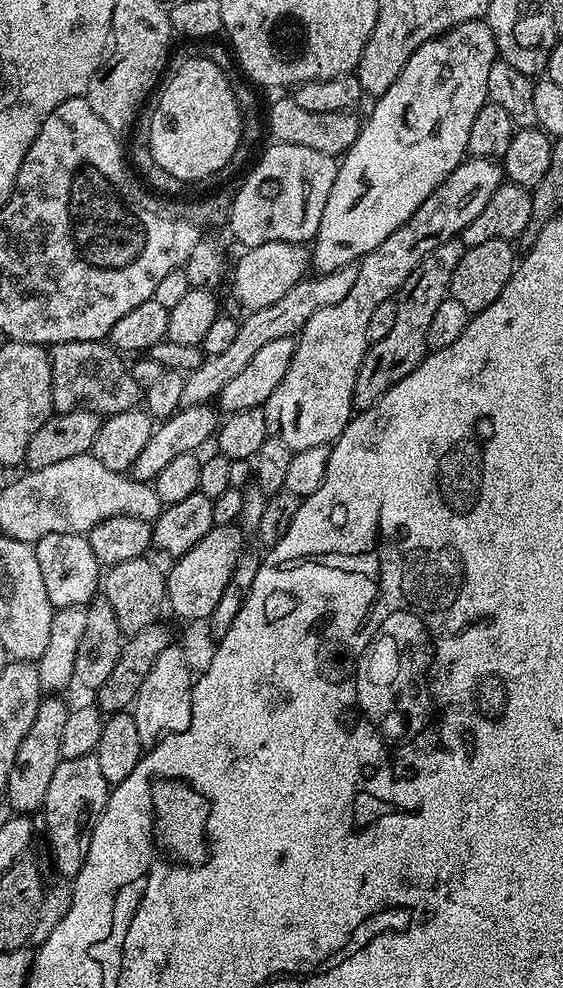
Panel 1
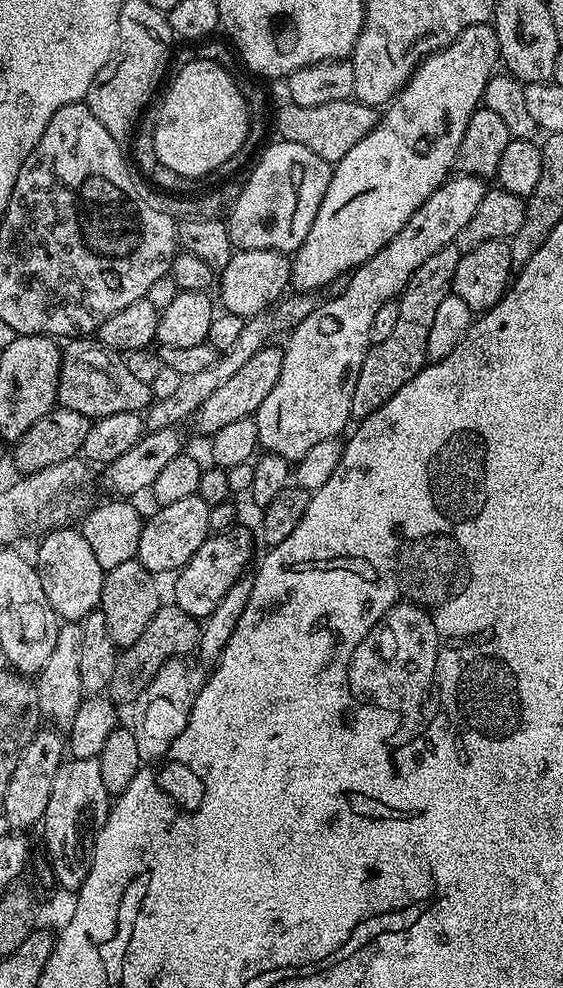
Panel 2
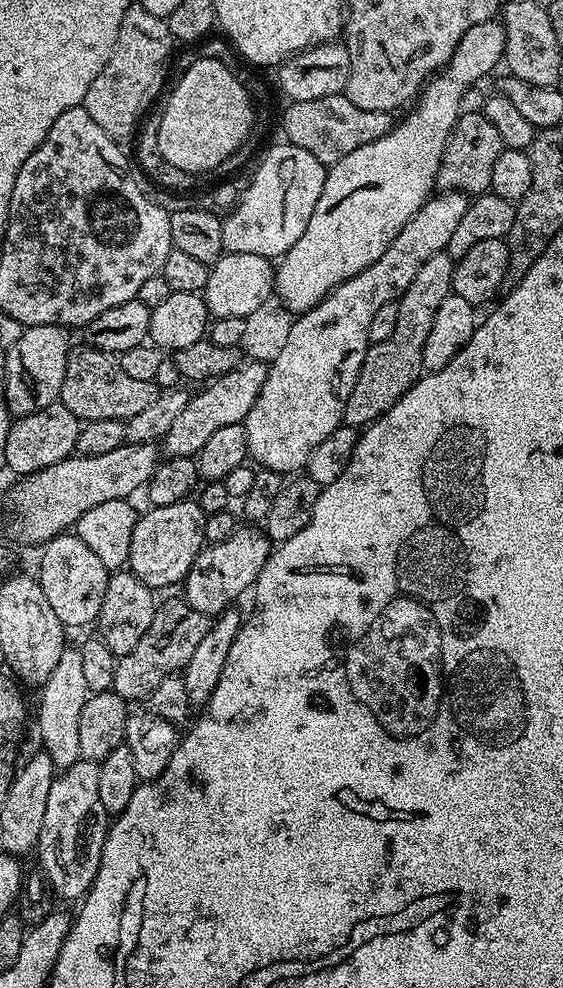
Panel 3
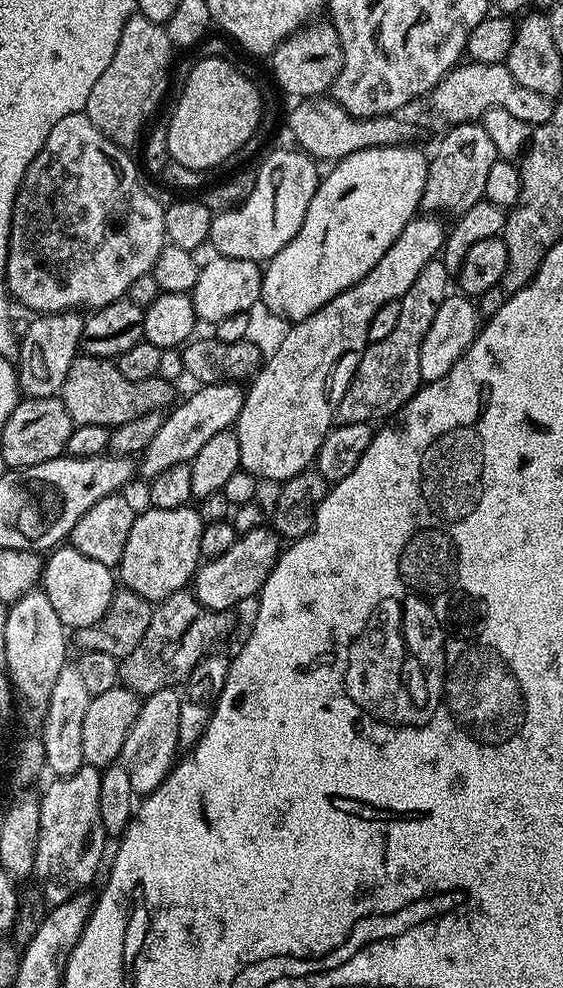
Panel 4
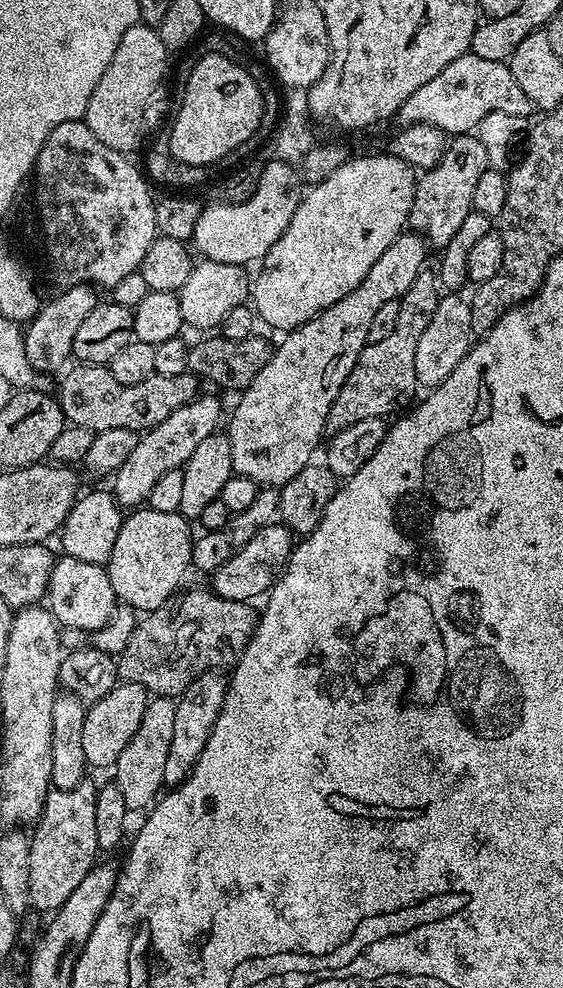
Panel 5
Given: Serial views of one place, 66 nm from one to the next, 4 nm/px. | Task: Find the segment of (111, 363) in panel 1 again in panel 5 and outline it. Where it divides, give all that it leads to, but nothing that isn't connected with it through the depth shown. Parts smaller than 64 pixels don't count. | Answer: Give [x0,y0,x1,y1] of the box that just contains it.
[60,363,198,434]

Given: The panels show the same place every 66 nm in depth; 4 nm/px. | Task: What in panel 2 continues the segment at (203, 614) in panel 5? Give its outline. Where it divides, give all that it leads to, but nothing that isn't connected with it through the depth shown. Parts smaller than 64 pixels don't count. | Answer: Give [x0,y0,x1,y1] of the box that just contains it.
[106,602,200,706]

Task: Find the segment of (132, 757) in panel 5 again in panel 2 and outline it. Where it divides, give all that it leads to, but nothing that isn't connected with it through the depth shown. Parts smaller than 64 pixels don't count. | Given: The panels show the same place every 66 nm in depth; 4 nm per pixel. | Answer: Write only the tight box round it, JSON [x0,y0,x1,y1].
[130,659,194,762]

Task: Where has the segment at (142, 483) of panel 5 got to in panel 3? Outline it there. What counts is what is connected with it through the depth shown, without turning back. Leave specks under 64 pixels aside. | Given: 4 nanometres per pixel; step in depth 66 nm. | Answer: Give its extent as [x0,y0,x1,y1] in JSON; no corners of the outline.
[162,359,268,457]

